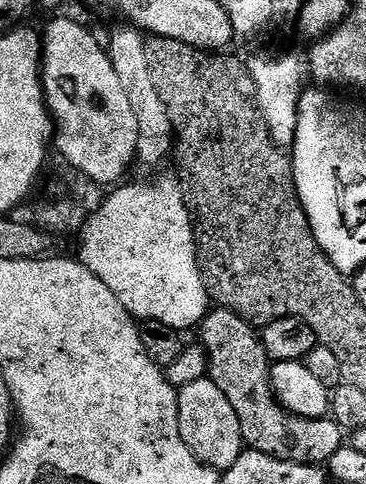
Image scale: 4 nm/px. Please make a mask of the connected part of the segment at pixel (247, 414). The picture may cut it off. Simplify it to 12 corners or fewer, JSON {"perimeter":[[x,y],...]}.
{"perimeter":[[217,306],[201,321],[208,379],[227,394],[245,448],[328,465],[333,418],[274,395],[258,329]]}

